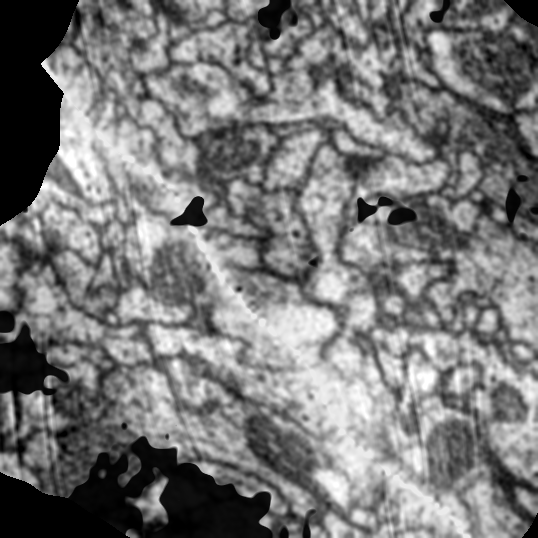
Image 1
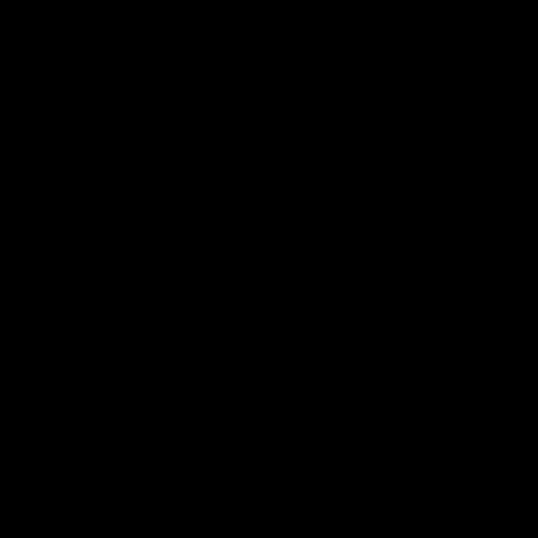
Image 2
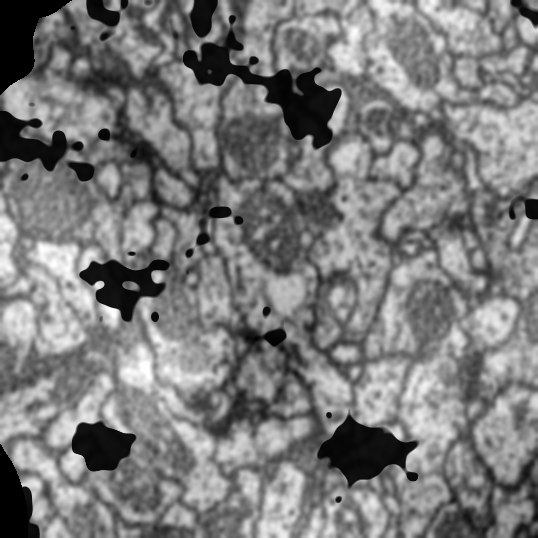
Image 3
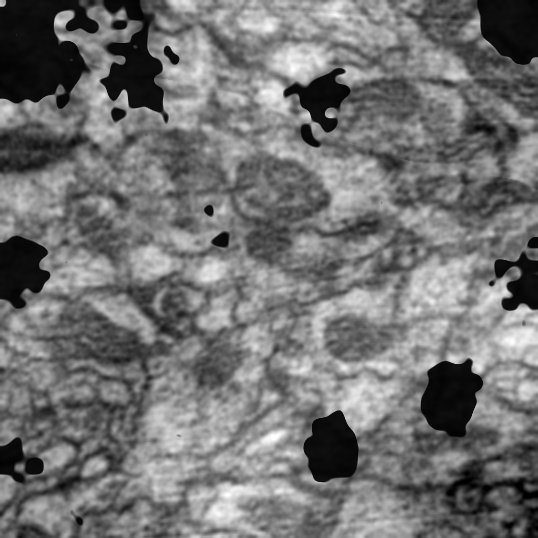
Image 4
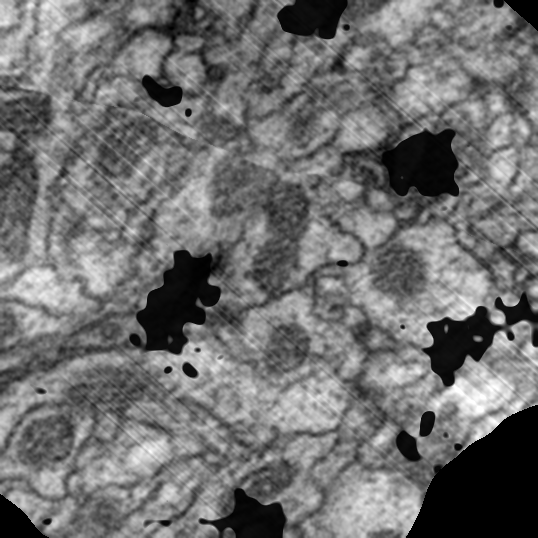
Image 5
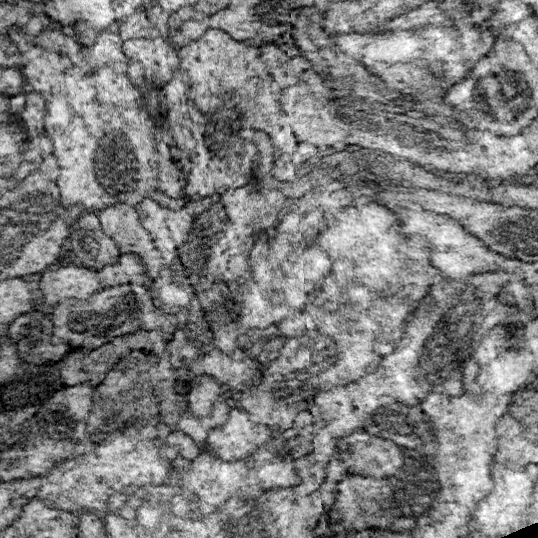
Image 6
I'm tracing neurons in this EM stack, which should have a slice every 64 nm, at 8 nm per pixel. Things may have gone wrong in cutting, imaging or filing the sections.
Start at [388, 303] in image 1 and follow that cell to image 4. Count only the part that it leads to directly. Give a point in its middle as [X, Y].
[404, 261]

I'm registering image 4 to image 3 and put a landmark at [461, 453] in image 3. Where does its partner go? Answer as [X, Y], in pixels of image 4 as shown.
[496, 377]

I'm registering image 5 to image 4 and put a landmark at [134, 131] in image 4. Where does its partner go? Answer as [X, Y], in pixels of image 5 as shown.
[285, 40]

